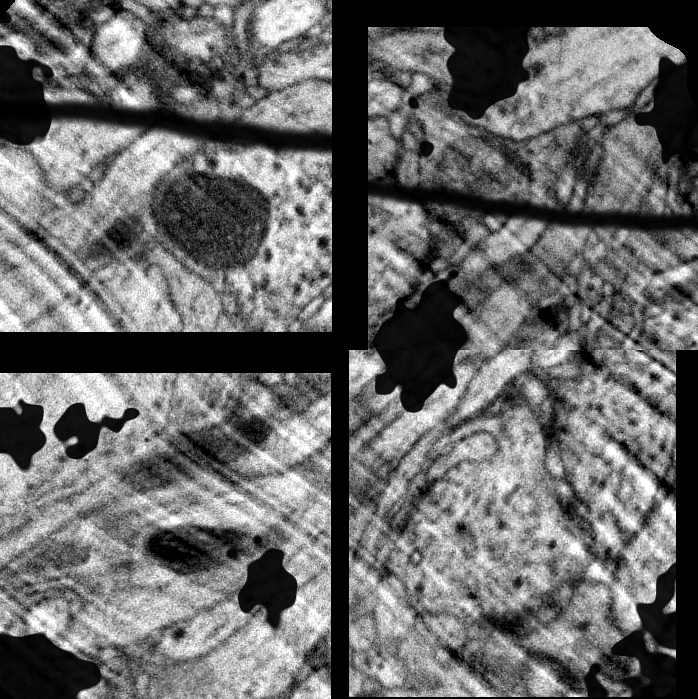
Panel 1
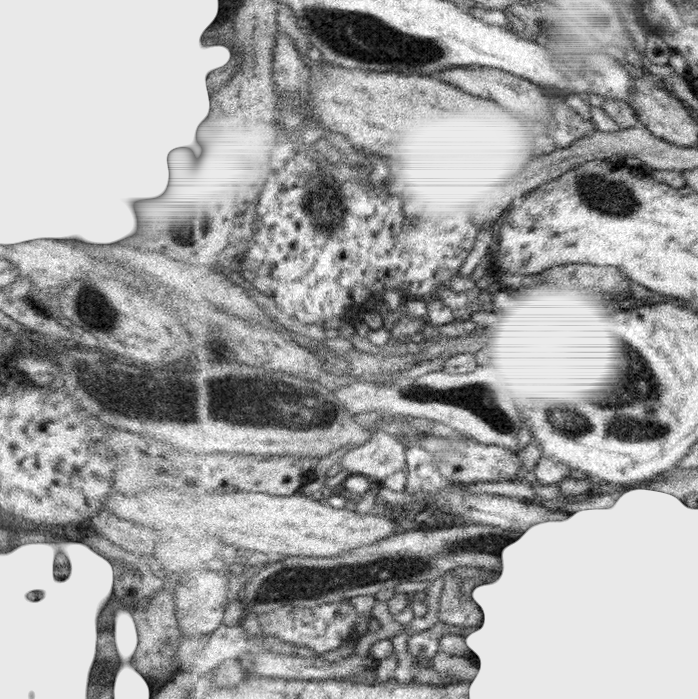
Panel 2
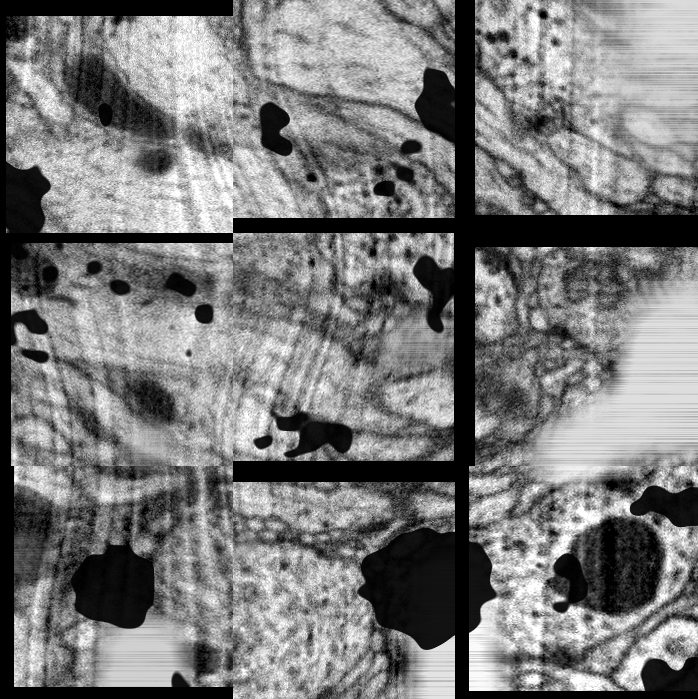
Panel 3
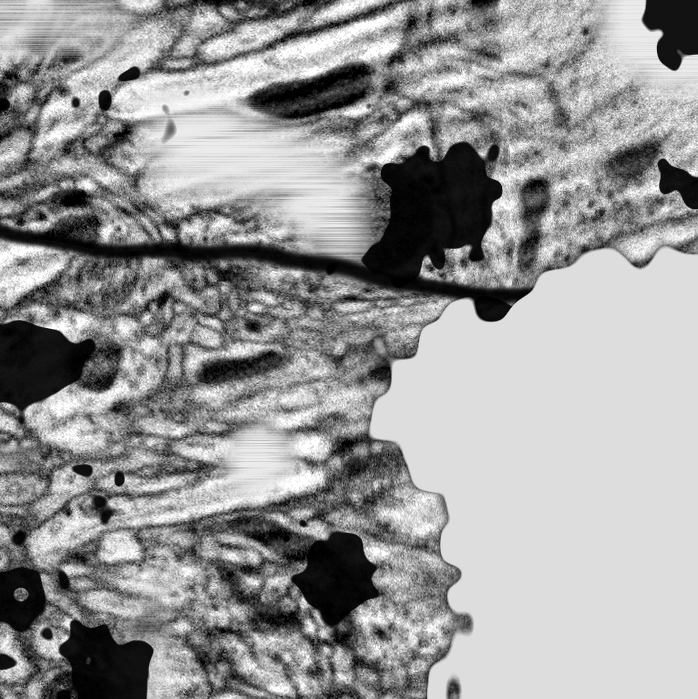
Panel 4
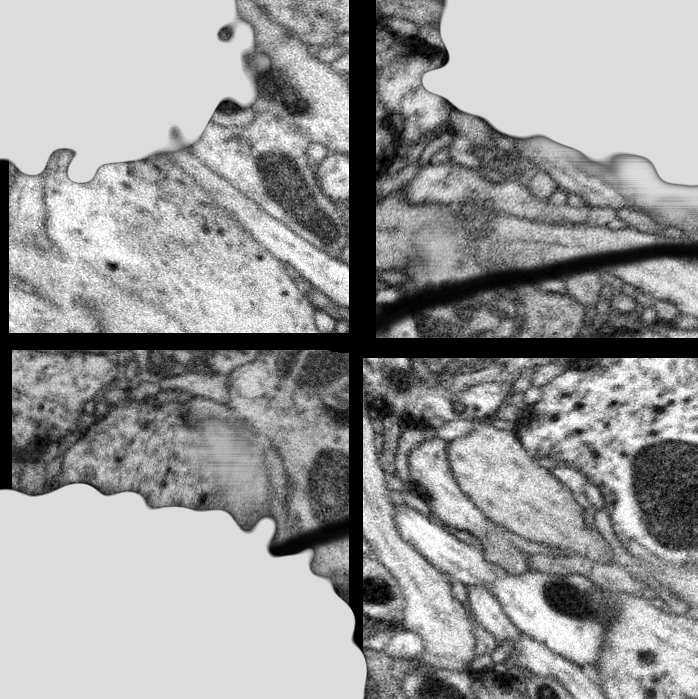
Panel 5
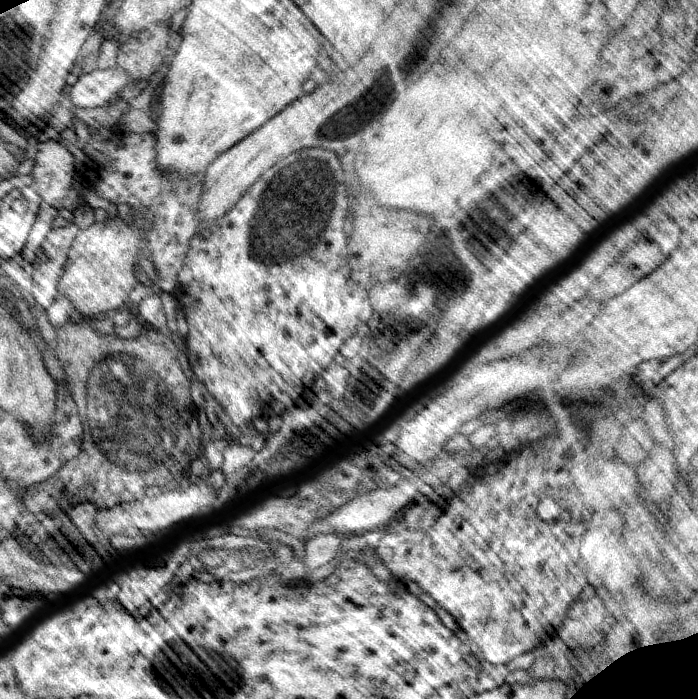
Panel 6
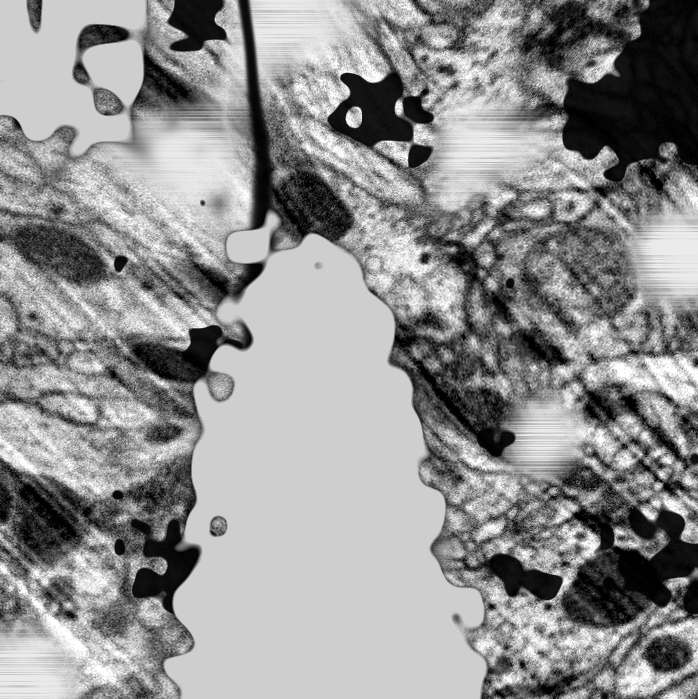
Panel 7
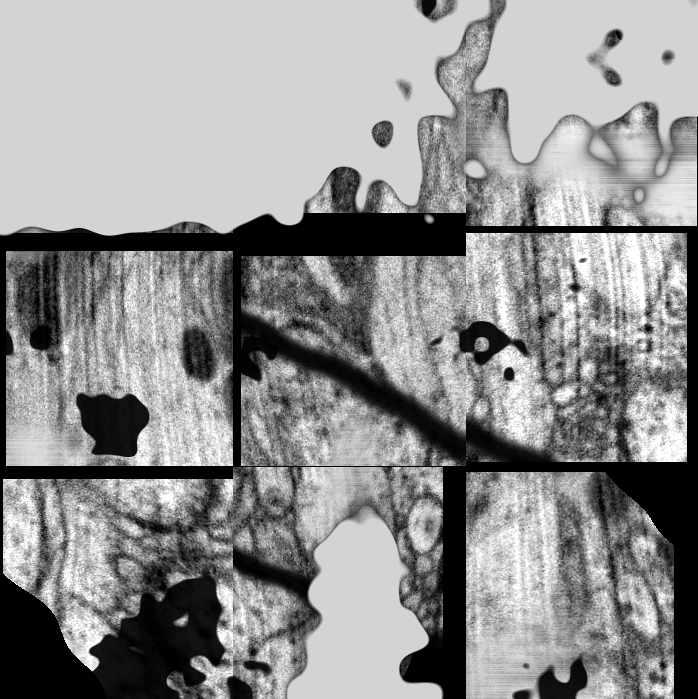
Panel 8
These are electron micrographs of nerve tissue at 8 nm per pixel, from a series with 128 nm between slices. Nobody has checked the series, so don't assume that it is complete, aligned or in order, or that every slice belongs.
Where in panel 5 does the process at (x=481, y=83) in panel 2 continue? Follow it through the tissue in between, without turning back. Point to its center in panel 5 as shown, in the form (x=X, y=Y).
(x=433, y=483)

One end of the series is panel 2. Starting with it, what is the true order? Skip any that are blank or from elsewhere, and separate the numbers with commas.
2, 4, 5, 1, 6, 7, 3, 8

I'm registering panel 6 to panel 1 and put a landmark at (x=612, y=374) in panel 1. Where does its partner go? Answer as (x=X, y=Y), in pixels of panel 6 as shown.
(x=314, y=625)

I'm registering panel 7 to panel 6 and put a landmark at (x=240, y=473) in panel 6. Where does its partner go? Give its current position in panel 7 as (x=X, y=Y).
(x=480, y=392)

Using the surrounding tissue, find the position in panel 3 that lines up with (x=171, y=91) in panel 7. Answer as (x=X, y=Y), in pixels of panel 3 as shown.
(x=138, y=117)

